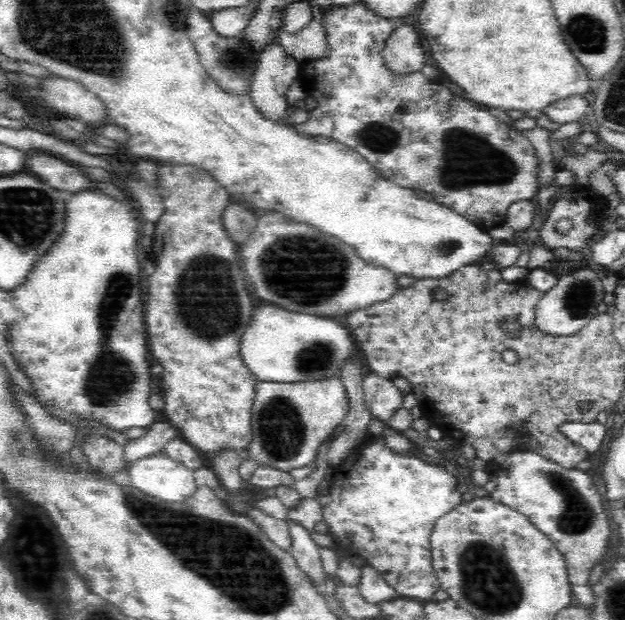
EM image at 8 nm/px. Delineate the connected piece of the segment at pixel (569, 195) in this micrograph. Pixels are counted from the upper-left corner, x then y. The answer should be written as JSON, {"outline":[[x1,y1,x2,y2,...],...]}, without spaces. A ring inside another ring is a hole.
{"outline":[[575,184,568,189,560,190,556,194,548,206,546,222,538,230,538,238,544,246,548,246,548,248,568,248,572,252,582,252,586,248,591,249,591,246,608,232,604,232,604,228,602,228,603,216,606,217,604,209,607,198,600,198,600,196,588,192,588,189,590,188,578,190,577,184],[561,218,569,218,573,222,573,229,567,235,559,235,555,231,556,223]]}

